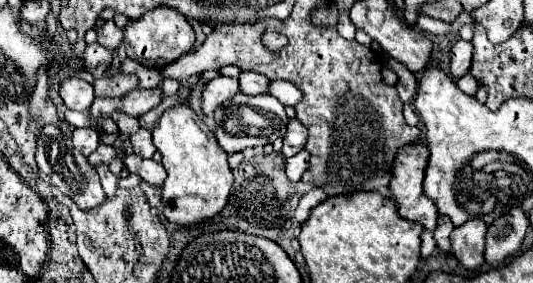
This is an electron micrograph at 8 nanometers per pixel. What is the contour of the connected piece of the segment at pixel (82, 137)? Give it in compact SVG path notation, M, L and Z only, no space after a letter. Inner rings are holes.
M74 129L74 133L72 133L72 143L74 143L74 147L76 147L84 157L88 157L88 155L94 153L96 147L100 145L100 137L98 137L98 133L94 133L92 129Z

